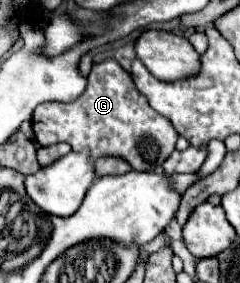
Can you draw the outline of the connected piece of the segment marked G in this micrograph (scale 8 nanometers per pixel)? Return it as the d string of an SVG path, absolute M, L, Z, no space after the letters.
M105 59L93 63L87 79L87 89L75 101L49 101L35 109L33 131L39 145L67 141L73 151L83 151L87 147L93 161L99 157L119 157L135 171L149 171L155 165L163 165L163 161L173 153L179 135L169 119L149 107L147 99L137 91L131 75L115 59Z

